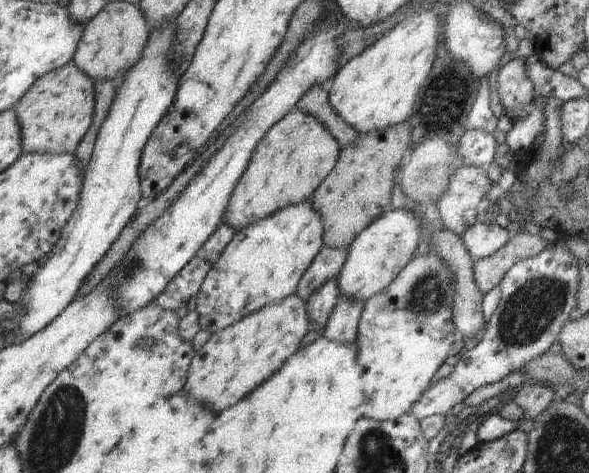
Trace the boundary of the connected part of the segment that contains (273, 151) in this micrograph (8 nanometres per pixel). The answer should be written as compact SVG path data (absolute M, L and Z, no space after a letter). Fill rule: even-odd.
M300 110L290 111L257 143L226 204L222 223L236 231L243 230L281 209L310 199L334 169L341 150L320 120Z

